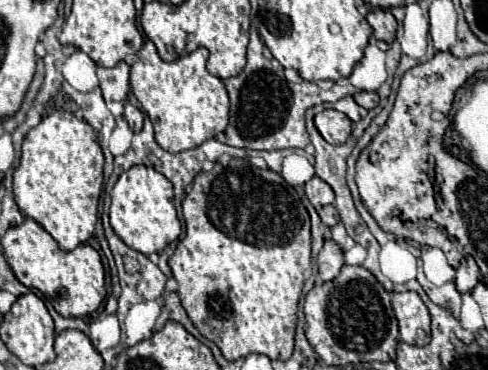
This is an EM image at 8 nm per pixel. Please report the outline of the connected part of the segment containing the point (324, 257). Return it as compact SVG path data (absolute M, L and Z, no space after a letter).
M325 240L325 246L319 254L317 264L319 264L321 280L325 280L325 282L333 280L339 274L341 266L343 266L343 250L339 248L339 244L333 242L333 240Z

